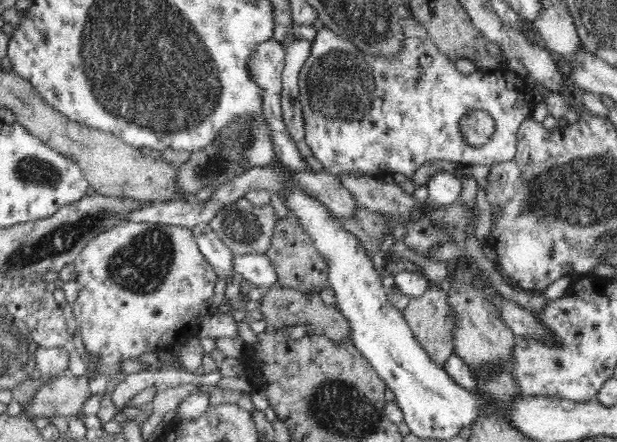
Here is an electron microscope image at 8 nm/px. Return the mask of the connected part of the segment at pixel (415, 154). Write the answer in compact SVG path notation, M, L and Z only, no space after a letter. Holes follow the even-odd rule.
M399 16L397 24L402 36L402 50L397 54L397 58L367 54L325 26L317 30L312 41L311 54L300 69L298 86L306 125L304 140L315 158L324 166L324 170L333 175L344 171L375 177L385 172L391 172L391 175L393 172L401 172L408 179L412 179L415 171L427 160L448 160L466 167L475 164L492 167L515 158L519 128L525 119L532 116L537 100L525 78L505 68L479 70L473 73L473 76L467 76L457 70L454 59L437 48L426 28L414 17L407 21ZM421 54L432 56L432 63L427 68L423 68L419 63ZM477 109L486 111L494 118L495 136L488 141L491 148L493 142L495 146L499 142L499 152L479 152L479 148L465 141L459 122L464 114Z

